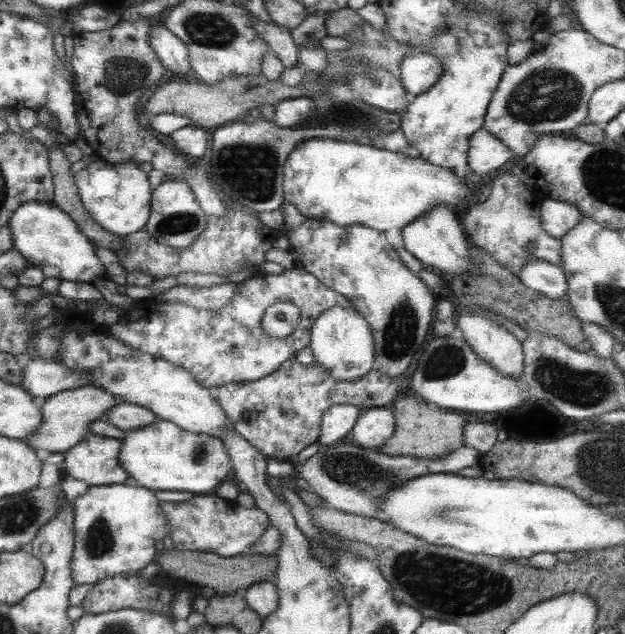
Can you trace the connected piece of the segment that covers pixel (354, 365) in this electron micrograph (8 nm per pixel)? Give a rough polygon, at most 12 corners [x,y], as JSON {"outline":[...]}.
{"outline":[[331,306],[309,330],[317,366],[337,382],[371,372],[373,334],[355,308]]}

